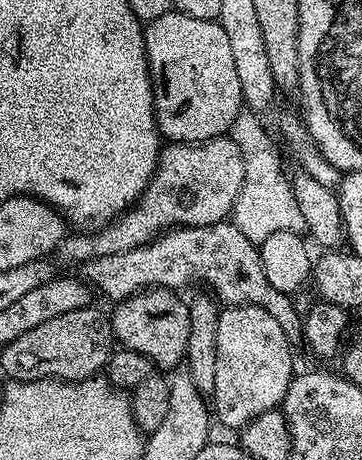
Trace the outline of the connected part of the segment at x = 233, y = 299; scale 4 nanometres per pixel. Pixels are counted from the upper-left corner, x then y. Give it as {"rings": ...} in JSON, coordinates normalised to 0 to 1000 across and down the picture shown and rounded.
{"rings":[[[630,478],[577,491],[489,491],[453,502],[403,535],[359,539],[359,548],[251,561],[229,572],[227,587],[246,624],[265,628],[268,622],[293,646],[309,648],[312,659],[334,657],[384,630],[450,626],[497,635],[528,613],[566,613],[599,659],[622,667],[735,670],[735,678],[779,704],[779,722],[790,722],[798,739],[826,737],[834,726],[831,676],[818,676],[798,641],[746,617],[727,589],[713,535]]]}

